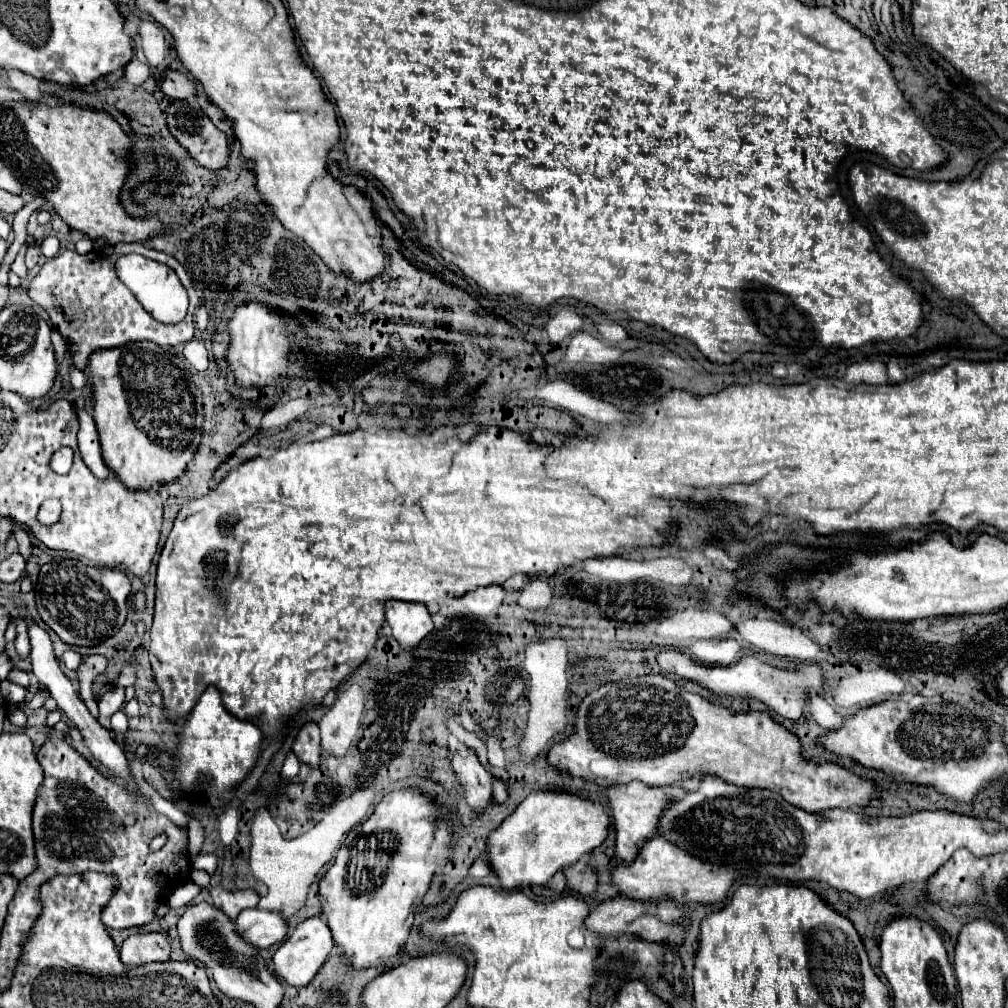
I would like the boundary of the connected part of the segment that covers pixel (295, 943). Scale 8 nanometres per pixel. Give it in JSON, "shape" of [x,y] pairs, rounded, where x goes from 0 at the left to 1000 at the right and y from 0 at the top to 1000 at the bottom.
{"shape":[[[318,909],[307,911],[307,913],[299,915],[293,921],[293,925],[273,944],[273,948],[271,948],[273,964],[289,978],[305,978],[313,970],[313,966],[318,962],[318,958],[322,956],[328,942],[330,942],[330,931],[328,931],[328,923],[326,923],[324,915]]]}

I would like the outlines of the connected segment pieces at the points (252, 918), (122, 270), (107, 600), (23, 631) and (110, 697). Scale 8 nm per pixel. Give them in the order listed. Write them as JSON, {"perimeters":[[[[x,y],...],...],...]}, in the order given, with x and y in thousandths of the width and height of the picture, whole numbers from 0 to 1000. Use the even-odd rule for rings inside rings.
{"perimeters":[[[[243,901],[235,911],[235,925],[241,927],[251,938],[267,940],[285,929],[285,913],[277,905]]],[[[124,252],[116,258],[114,262],[116,274],[126,282],[126,286],[134,292],[134,296],[142,302],[142,306],[156,315],[158,319],[180,319],[184,315],[186,310],[186,290],[180,284],[180,280],[176,278],[176,272],[164,264],[158,262],[154,258],[148,258],[144,254],[138,252]]],[[[80,556],[43,560],[35,579],[35,599],[41,615],[70,641],[96,641],[110,633],[126,615],[128,591],[130,575],[122,565],[86,562]]],[[[17,615],[17,633],[15,633],[15,641],[19,651],[29,651],[31,647],[31,639],[29,639],[29,623],[25,615]]],[[[112,683],[108,687],[104,687],[104,690],[98,694],[98,708],[100,710],[110,710],[114,708],[120,698],[122,698],[122,692],[124,692],[124,683]]]]}

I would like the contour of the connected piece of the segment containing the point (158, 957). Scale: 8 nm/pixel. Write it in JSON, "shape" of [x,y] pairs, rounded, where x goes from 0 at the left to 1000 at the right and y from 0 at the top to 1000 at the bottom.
{"shape":[[[160,925],[132,927],[120,938],[120,954],[126,958],[142,958],[168,952],[170,938]]]}

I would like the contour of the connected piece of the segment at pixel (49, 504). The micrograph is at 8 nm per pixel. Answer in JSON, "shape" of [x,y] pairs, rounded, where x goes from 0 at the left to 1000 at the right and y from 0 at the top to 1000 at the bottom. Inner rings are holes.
{"shape":[[[58,496],[44,497],[38,507],[37,515],[41,520],[53,520],[59,516],[61,500]]]}

